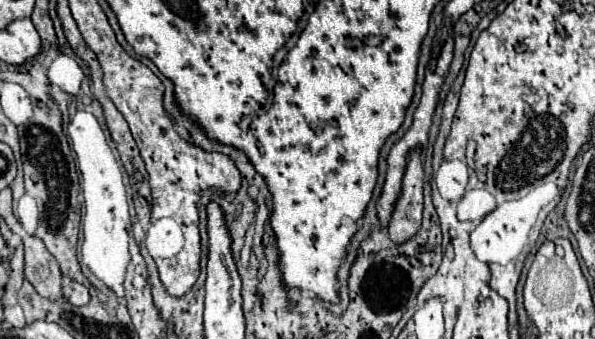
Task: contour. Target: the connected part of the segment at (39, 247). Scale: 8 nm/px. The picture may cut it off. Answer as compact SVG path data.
M19 226L17 232L23 238L25 246L25 278L43 298L61 300L61 270L57 260L47 252L39 238L27 236Z

